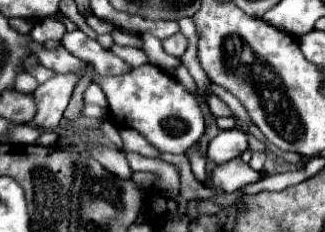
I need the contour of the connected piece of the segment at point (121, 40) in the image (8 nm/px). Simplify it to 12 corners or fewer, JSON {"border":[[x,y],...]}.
{"border":[[114,29],[114,41],[118,45],[142,47],[138,35]]}

